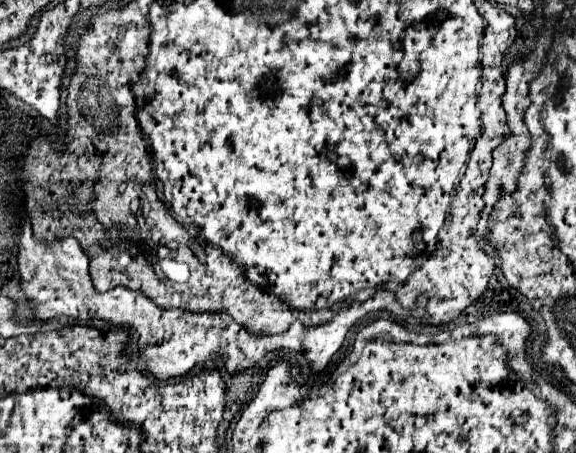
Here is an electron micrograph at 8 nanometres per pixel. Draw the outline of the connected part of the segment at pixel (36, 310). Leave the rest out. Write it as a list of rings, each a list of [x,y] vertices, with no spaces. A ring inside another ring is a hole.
[[[27,213],[19,215],[19,259],[17,281],[21,291],[33,303],[33,319],[49,321],[55,317],[71,317],[75,321],[105,321],[111,325],[127,325],[137,331],[139,359],[147,363],[147,371],[159,379],[175,379],[189,375],[195,365],[207,363],[207,359],[221,355],[229,373],[245,371],[253,367],[263,355],[279,347],[279,337],[251,337],[241,325],[237,325],[225,313],[187,313],[185,309],[161,309],[151,303],[141,291],[115,287],[107,293],[97,293],[89,277],[89,257],[79,247],[77,239],[57,239],[53,243],[41,243],[33,237]]]

